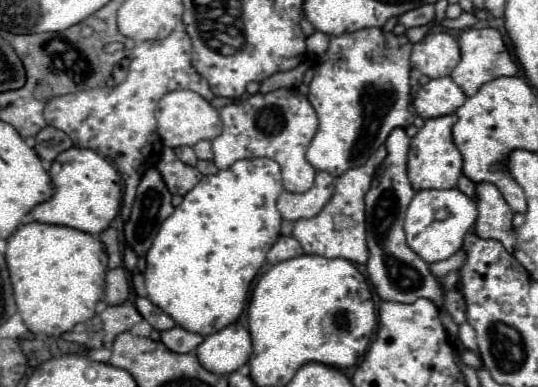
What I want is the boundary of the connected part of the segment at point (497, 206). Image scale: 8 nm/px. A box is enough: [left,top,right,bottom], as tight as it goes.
[475,183,515,253]

